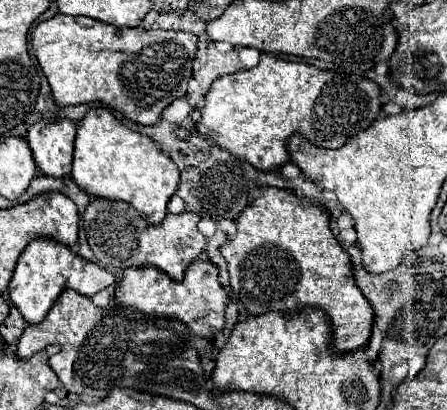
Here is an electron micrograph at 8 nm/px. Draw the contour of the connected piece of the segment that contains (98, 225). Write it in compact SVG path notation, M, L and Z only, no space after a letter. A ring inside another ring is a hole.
M95 197L85 213L83 213L83 229L87 233L87 241L95 257L107 269L127 269L133 265L151 265L165 271L173 281L181 281L187 265L197 259L205 251L205 235L197 229L199 223L197 213L181 213L181 215L167 215L163 223L151 225L147 223L141 213L119 199L105 199Z

